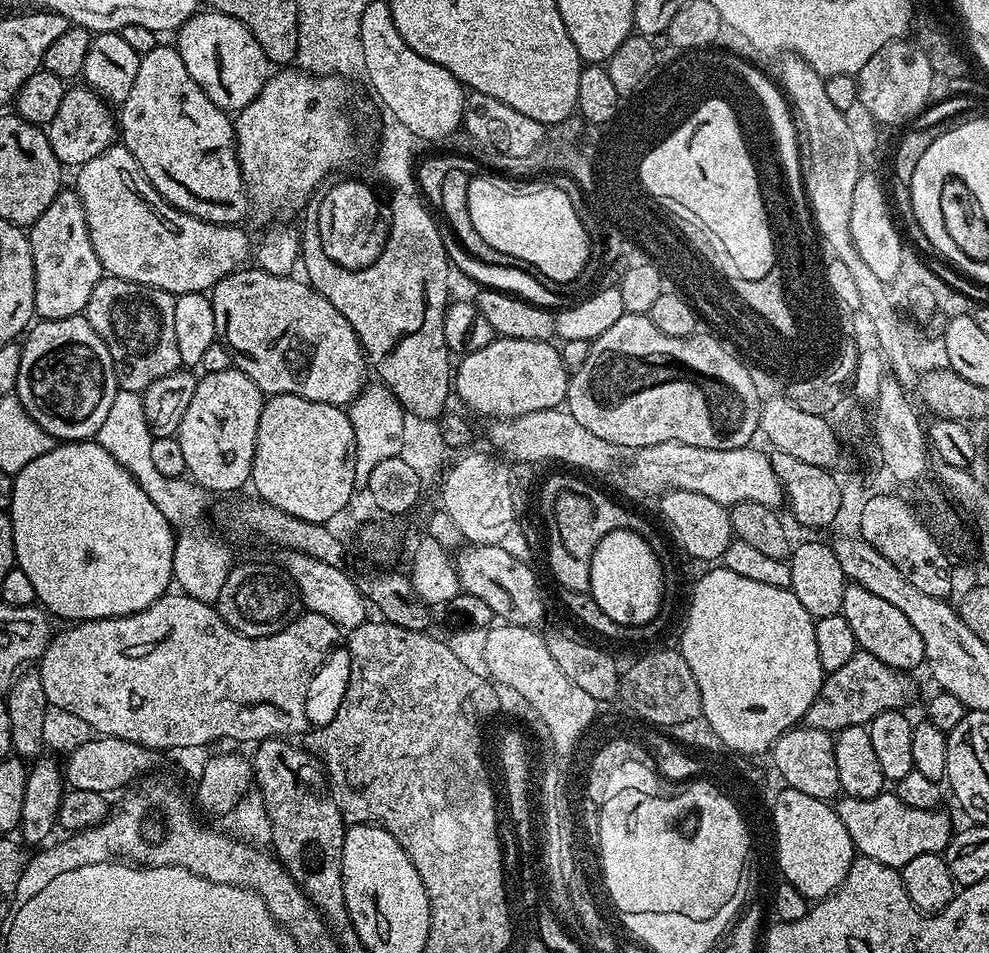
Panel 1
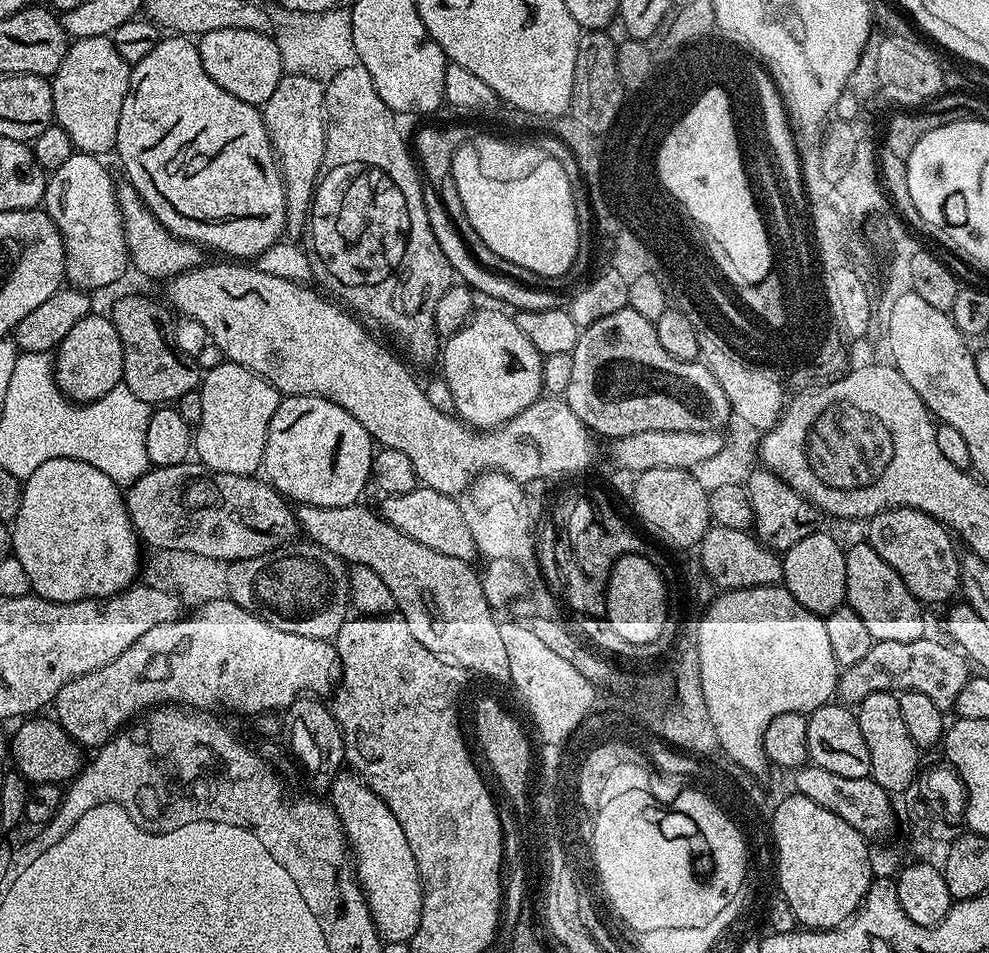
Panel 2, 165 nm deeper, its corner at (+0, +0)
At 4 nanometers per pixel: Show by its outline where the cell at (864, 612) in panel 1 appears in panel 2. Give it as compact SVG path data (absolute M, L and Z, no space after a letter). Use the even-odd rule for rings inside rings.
M863 542L847 549L844 554L846 562L846 604L847 607L862 618L866 630L870 630L873 641L914 642L925 639L924 612L919 600L898 578L890 562L882 562L878 550Z

